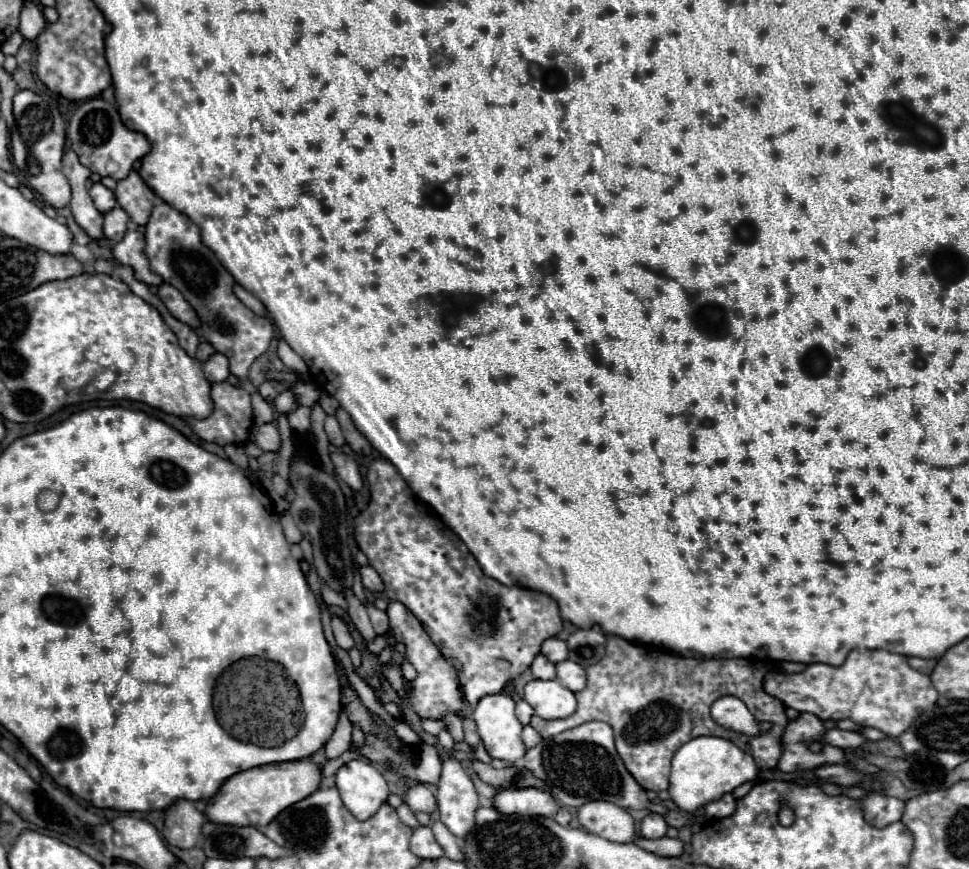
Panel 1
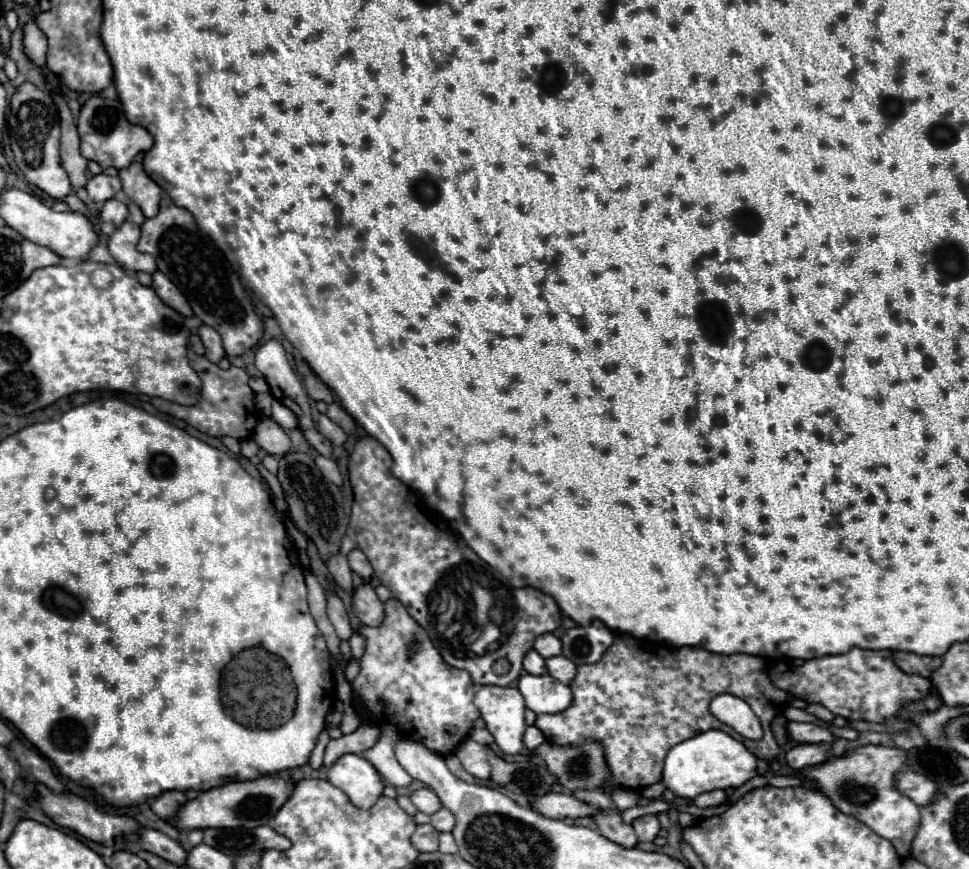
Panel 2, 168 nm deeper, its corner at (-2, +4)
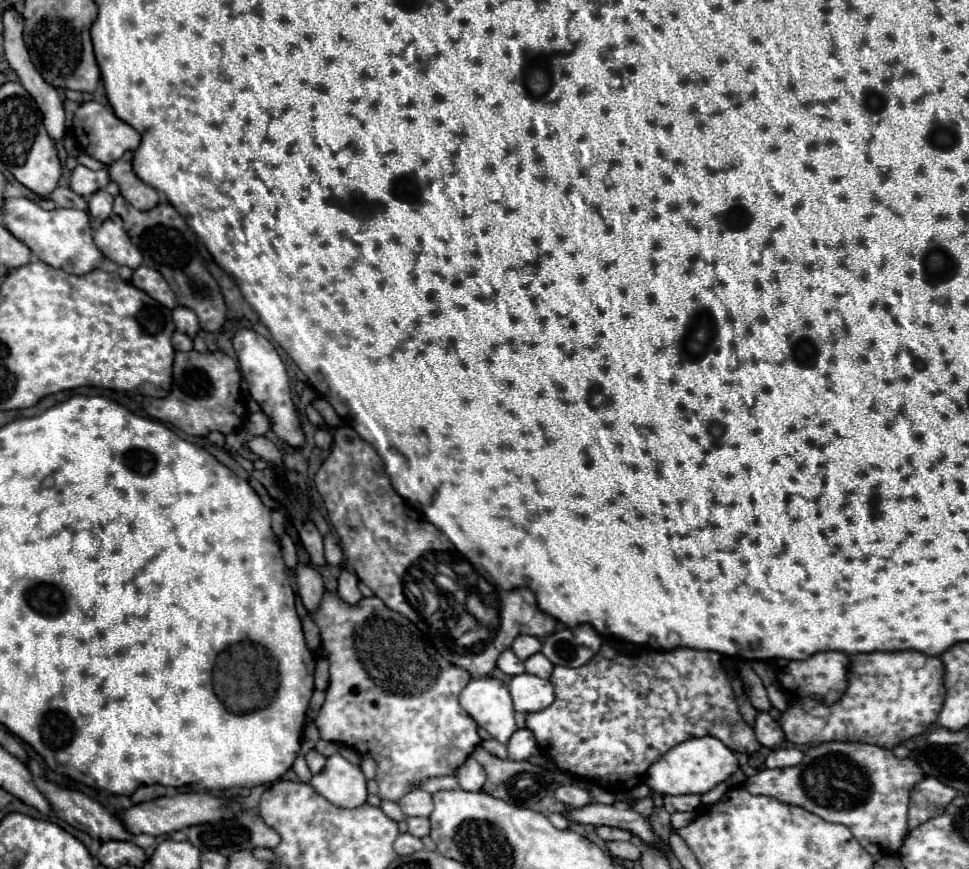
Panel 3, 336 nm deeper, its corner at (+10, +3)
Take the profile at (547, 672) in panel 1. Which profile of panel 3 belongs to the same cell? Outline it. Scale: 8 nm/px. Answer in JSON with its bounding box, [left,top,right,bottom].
[497,650,525,676]

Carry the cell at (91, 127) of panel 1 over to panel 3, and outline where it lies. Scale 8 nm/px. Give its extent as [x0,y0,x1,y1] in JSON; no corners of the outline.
[73,102,141,164]

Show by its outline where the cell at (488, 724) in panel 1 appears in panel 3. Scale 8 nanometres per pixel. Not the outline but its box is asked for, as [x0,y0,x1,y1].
[459,678,517,744]

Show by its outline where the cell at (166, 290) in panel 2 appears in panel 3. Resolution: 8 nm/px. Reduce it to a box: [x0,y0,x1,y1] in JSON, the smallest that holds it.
[131,266,177,308]

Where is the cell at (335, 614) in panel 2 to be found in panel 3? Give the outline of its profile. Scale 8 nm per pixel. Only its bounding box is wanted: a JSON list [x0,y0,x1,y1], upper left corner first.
[295,564,325,612]

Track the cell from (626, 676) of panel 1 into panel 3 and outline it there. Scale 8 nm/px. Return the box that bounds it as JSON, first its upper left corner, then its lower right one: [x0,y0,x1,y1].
[527,644,759,792]

